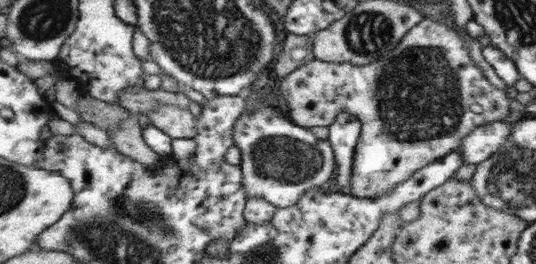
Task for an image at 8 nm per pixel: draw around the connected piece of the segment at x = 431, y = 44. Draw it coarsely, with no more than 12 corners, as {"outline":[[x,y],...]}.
{"outline":[[426,17],[374,63],[280,80],[305,128],[362,122],[350,193],[391,194],[510,115]]}

